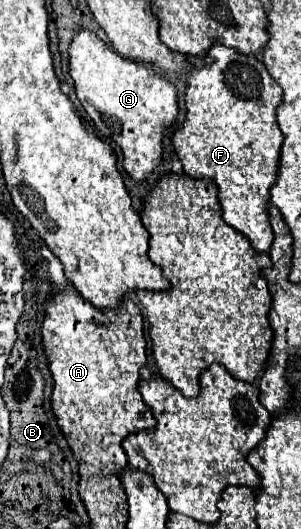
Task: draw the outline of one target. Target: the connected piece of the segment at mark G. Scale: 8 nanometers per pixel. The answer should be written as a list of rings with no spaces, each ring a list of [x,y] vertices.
[[[79,31],[69,47],[75,91],[95,127],[111,137],[123,151],[123,167],[135,183],[153,177],[163,159],[163,139],[179,115],[177,89],[153,67],[129,61],[111,51],[97,35]]]

